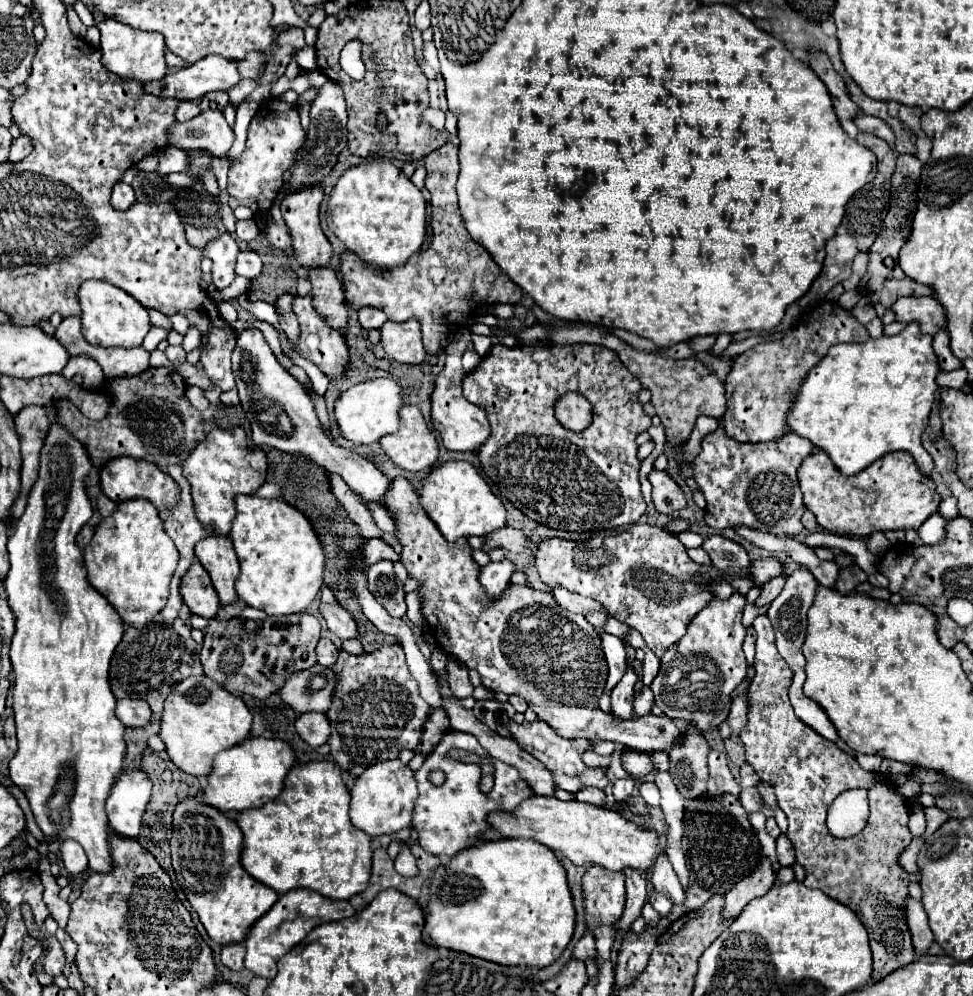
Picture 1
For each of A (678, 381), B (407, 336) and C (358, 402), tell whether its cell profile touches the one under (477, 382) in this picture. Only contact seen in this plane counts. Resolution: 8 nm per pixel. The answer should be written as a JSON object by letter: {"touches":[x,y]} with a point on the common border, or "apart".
{"A":{"touches":[603,347]},"B":"apart","C":"apart"}

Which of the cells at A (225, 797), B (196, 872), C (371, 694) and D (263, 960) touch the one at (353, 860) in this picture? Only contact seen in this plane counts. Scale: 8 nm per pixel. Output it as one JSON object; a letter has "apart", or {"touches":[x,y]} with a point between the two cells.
{"A":{"touches":[276,797]},"B":{"touches":[243,866]},"C":{"touches":[336,764]},"D":{"touches":[316,892]}}

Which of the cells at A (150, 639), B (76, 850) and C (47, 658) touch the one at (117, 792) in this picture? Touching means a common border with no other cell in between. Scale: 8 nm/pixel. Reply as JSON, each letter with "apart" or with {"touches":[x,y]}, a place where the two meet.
{"A":{"touches":[132,767]},"B":"apart","C":{"touches":[108,795]}}

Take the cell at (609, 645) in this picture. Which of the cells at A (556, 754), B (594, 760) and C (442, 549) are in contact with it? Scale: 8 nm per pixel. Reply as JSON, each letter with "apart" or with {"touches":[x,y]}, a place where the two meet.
{"A":"apart","B":"apart","C":{"touches":[605,660]}}

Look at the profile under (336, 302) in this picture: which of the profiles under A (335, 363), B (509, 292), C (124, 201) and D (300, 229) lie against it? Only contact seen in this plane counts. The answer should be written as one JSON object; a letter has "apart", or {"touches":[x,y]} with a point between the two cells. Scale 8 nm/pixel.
{"A":{"touches":[323,317]},"B":{"touches":[343,287]},"C":"apart","D":{"touches":[319,266]}}

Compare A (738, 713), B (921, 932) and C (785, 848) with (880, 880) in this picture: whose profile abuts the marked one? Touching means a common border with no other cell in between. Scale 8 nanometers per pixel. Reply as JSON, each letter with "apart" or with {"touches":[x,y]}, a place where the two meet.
{"A":{"touches":[746,712]},"B":{"touches":[909,928]},"C":{"touches":[792,846]}}

